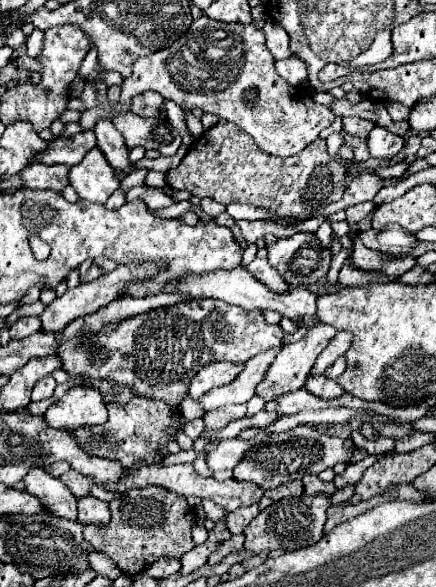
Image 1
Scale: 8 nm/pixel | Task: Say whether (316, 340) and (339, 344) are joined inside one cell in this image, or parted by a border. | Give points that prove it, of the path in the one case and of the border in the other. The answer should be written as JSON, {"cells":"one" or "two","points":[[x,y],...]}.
{"cells":"two","points":[[311,373],[318,356],[328,346],[330,340],[337,334],[337,331]]}

